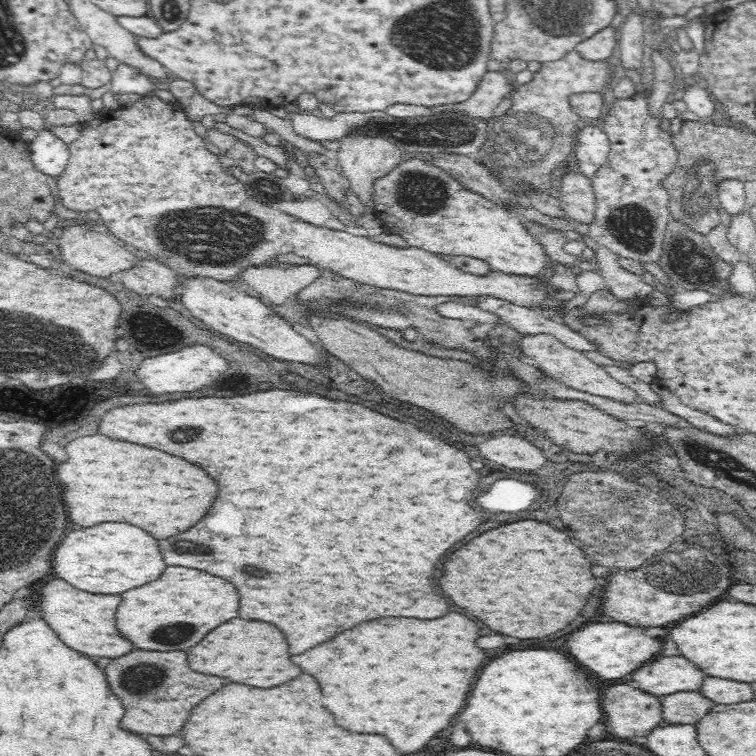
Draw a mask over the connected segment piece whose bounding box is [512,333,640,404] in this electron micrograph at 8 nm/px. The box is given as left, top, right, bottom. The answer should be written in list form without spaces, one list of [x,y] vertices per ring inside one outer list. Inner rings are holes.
[[[546,333],[524,334],[512,339],[524,355],[536,362],[538,369],[562,386],[569,386],[582,392],[615,400],[616,402],[632,404],[638,402],[640,399],[635,390],[628,388],[625,384],[612,378],[602,365],[597,365],[593,361],[590,361],[582,352],[564,346],[564,344],[560,343],[552,335]]]

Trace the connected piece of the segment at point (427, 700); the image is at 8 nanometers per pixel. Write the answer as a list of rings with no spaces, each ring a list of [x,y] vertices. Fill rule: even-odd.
[[[448,612],[434,620],[378,618],[360,622],[290,660],[318,682],[324,696],[324,708],[334,716],[338,726],[350,732],[382,734],[398,752],[410,754],[420,750],[436,732],[440,732],[464,704],[468,686],[474,682],[478,668],[486,660],[484,652],[474,646],[476,638],[478,626],[468,616],[456,612]]]

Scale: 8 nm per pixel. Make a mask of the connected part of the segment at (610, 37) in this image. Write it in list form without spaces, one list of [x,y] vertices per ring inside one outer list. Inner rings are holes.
[[[612,25],[598,29],[576,46],[577,52],[587,60],[613,59],[617,47],[617,33]]]

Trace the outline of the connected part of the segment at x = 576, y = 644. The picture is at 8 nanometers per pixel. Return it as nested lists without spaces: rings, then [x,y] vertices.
[[[612,622],[612,624],[588,624],[582,626],[580,630],[570,632],[564,638],[564,650],[588,674],[602,680],[616,680],[632,674],[636,668],[642,666],[642,662],[656,657],[654,654],[660,654],[658,652],[660,642],[656,638],[644,636],[640,628],[620,626]]]

